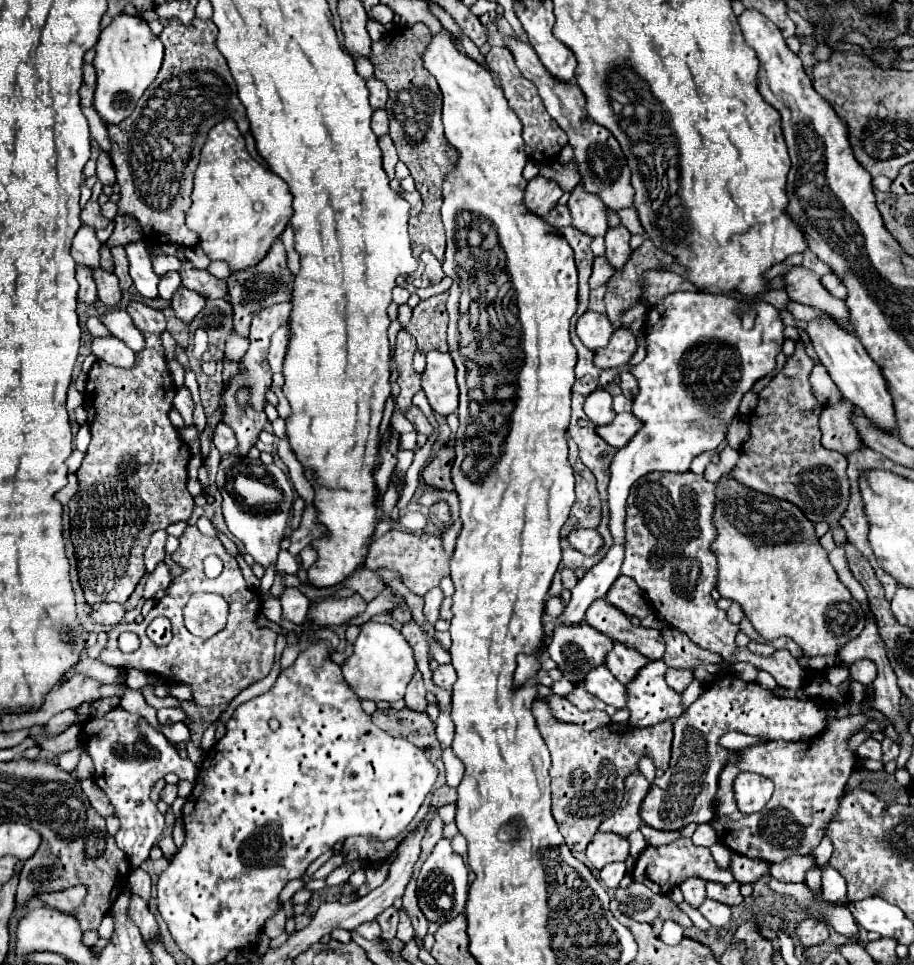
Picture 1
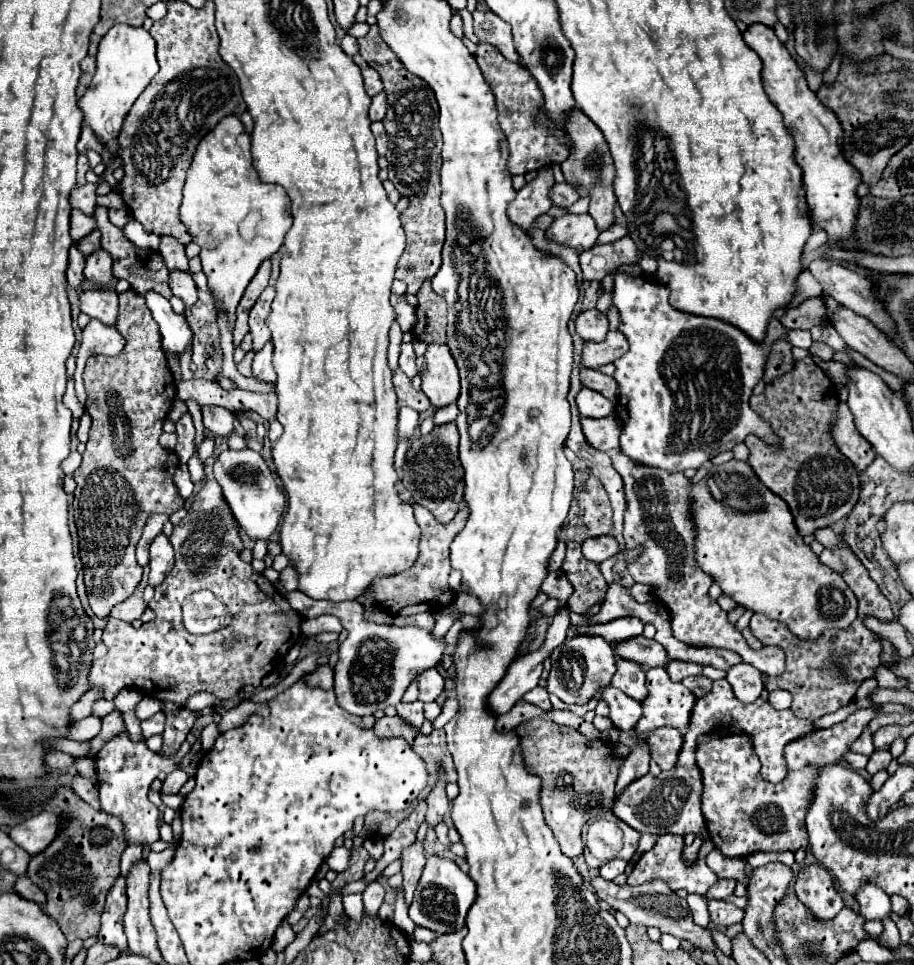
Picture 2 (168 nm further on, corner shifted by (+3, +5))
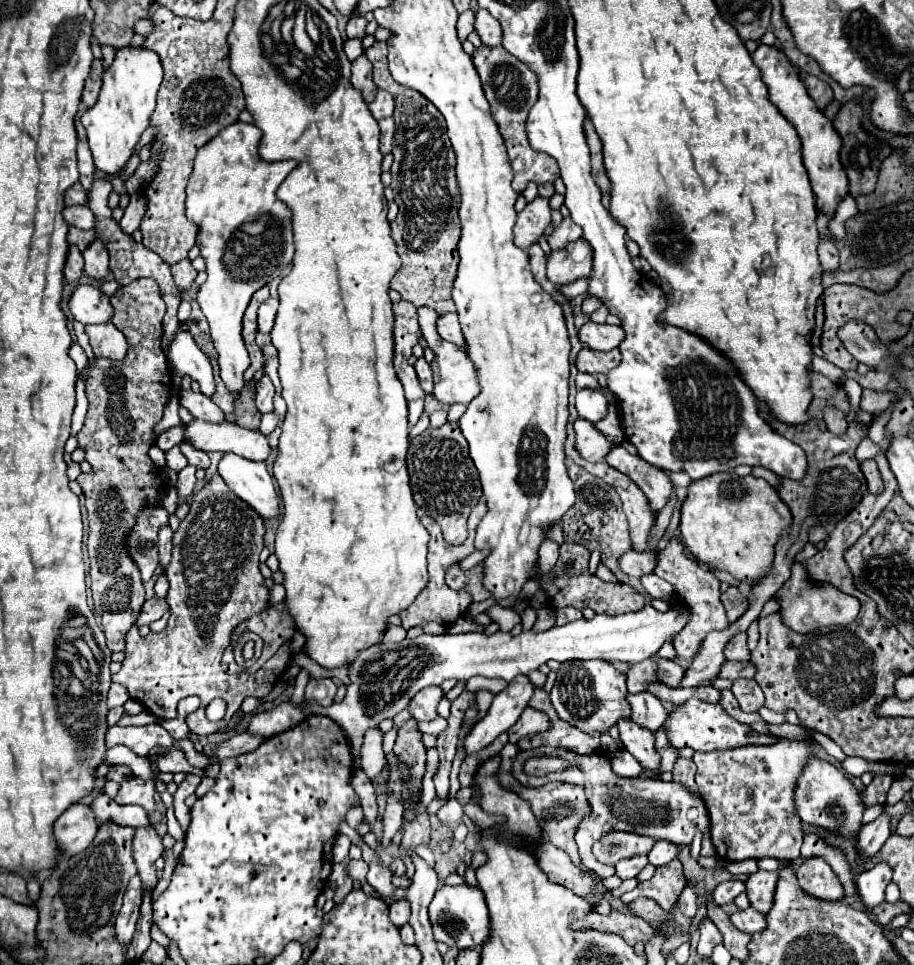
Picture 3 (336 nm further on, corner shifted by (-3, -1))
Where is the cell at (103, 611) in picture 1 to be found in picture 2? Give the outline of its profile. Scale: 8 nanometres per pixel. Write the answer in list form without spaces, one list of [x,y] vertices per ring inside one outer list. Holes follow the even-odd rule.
[[[131,595],[129,599],[125,599],[123,603],[119,603],[117,607],[113,607],[111,611],[111,617],[115,619],[123,619],[127,623],[133,623],[135,619],[139,619],[147,609],[147,603],[141,599],[141,597],[135,597]]]

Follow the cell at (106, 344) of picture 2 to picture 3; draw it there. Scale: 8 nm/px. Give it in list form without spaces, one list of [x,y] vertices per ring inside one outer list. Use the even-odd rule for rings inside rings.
[[[101,323],[101,325],[87,325],[85,327],[93,353],[97,357],[107,359],[123,359],[127,353],[127,341],[125,335],[113,325],[113,323]]]

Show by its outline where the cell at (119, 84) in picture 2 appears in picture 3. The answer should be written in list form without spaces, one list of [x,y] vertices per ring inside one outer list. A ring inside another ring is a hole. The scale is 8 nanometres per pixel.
[[[131,45],[115,49],[115,59],[103,73],[103,87],[97,103],[81,115],[97,169],[109,175],[119,175],[119,171],[125,167],[141,133],[149,127],[149,117],[155,111],[155,99],[161,81],[163,65],[157,53],[147,47]]]

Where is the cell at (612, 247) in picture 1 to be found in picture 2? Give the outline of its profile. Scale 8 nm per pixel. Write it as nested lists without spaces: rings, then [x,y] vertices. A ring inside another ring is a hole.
[[[591,187],[589,191],[589,215],[595,219],[599,231],[605,231],[613,225],[613,207],[617,205],[615,193],[611,187]]]

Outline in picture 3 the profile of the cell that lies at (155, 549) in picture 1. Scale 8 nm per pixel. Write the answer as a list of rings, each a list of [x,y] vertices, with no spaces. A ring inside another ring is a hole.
[[[163,507],[149,509],[149,513],[141,513],[137,523],[139,525],[135,525],[127,545],[129,545],[129,555],[133,557],[133,561],[141,571],[141,579],[147,581],[159,563],[157,531],[169,523],[169,513]]]

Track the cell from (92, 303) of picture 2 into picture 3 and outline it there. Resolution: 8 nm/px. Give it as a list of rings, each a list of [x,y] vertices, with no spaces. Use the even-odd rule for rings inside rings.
[[[79,285],[69,301],[75,321],[81,323],[107,323],[113,319],[113,305],[95,285]]]

